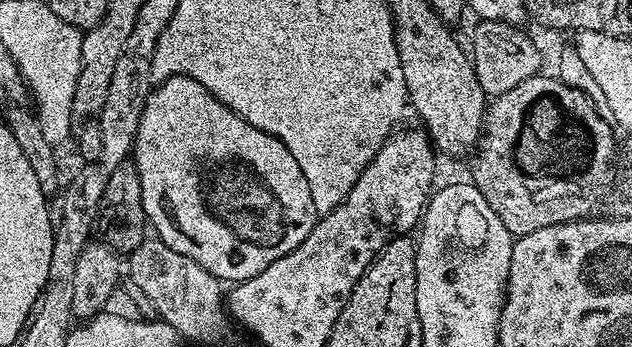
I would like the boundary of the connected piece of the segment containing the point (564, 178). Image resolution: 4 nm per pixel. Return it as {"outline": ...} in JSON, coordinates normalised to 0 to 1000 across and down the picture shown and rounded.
{"outline":[[[853,210],[835,233],[823,233],[816,256],[804,256],[804,268],[786,277],[771,305],[769,363],[744,481],[742,513],[750,539],[766,556],[766,579],[778,591],[778,614],[797,637],[797,660],[815,683],[867,648],[903,640],[932,611],[927,608],[934,597],[927,527],[940,527],[951,504],[962,501],[965,470],[975,452],[973,369],[953,346],[926,268],[883,228]]]}

